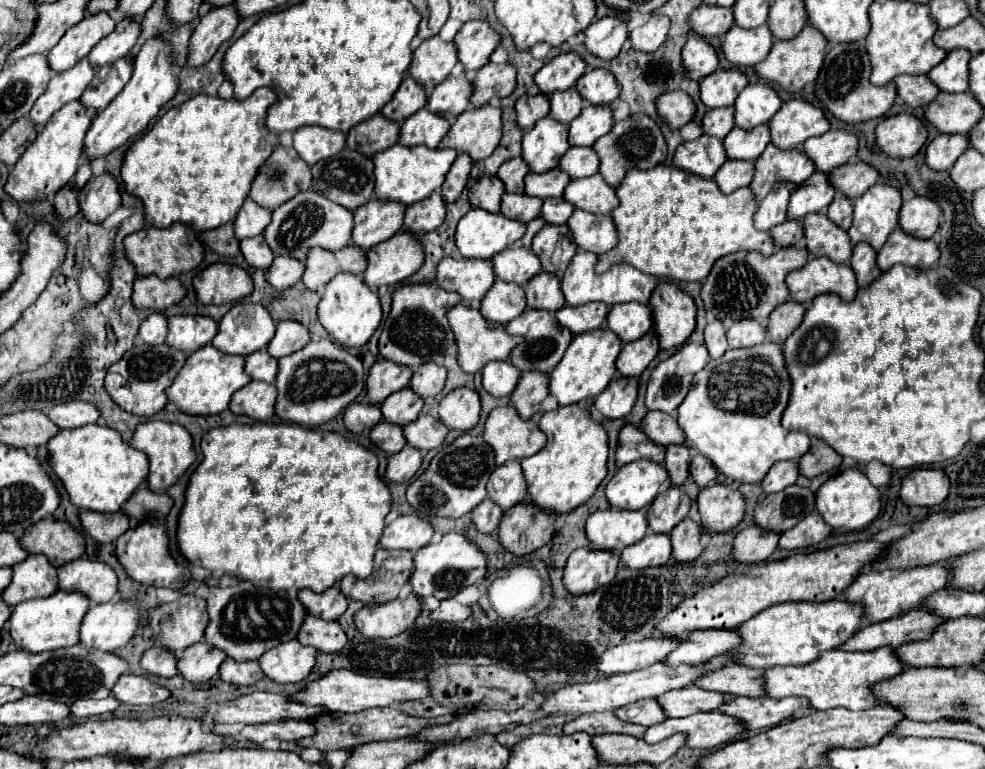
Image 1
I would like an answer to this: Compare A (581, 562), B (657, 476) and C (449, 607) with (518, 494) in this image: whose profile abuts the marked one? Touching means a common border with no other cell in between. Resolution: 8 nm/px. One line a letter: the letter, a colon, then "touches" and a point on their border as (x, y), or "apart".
A: apart
B: apart
C: apart

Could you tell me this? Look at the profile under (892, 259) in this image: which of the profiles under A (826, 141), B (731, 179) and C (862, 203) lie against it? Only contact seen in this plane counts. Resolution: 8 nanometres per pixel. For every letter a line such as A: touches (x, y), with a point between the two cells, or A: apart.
A: apart
B: apart
C: touches (887, 238)

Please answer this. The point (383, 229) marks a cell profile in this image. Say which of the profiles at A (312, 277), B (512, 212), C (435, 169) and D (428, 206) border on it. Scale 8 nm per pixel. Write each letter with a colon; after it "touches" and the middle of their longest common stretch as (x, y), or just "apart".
A: touches (358, 246)
B: apart
C: touches (390, 200)
D: touches (403, 218)

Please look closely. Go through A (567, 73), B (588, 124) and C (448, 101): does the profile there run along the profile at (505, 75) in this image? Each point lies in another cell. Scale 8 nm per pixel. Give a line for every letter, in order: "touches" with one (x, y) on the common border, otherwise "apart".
A: apart
B: apart
C: touches (471, 91)

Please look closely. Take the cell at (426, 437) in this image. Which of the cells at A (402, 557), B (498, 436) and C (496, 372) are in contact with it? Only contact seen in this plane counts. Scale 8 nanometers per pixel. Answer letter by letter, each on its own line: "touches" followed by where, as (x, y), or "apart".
A: apart
B: apart
C: apart

